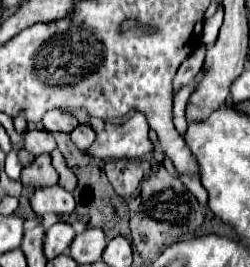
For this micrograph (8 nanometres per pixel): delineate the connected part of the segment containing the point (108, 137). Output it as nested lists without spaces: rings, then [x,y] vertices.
[[[140,112],[116,128],[112,128],[112,122],[96,118],[92,128],[96,142],[88,148],[88,154],[94,158],[142,158],[154,150],[148,138],[148,120]]]

